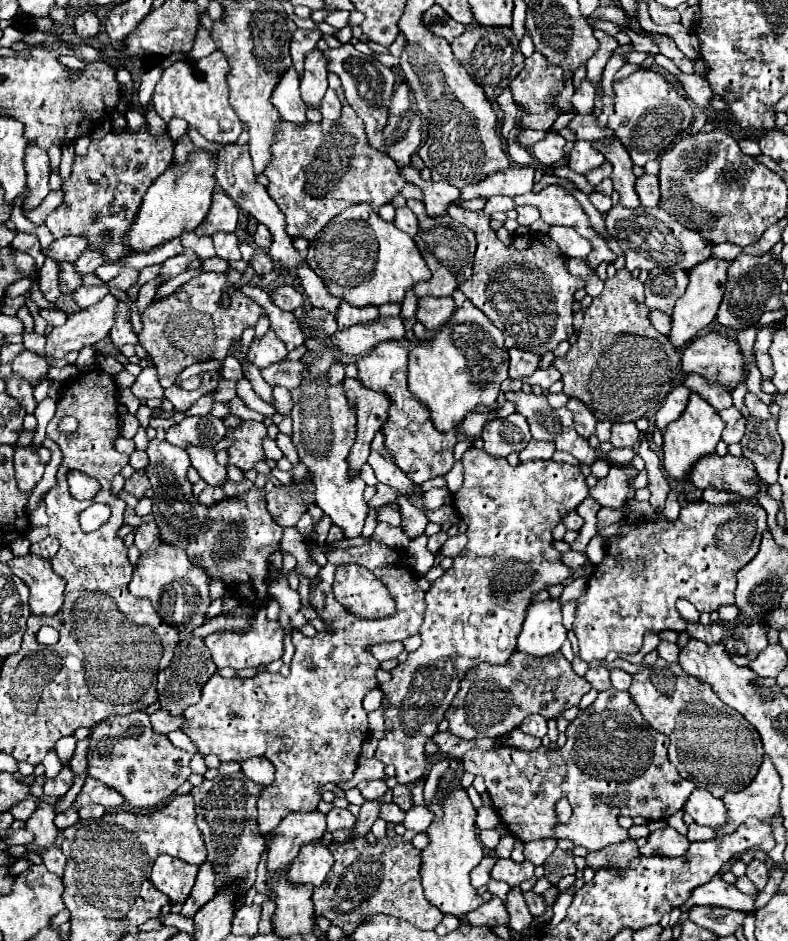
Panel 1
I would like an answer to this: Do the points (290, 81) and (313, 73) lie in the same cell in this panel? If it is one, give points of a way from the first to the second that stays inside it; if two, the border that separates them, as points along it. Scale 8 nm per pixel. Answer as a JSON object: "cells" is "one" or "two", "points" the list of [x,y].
{"cells":"two","points":[[301,75],[301,97],[302,100],[307,104],[307,107]]}

